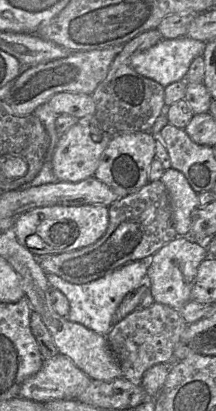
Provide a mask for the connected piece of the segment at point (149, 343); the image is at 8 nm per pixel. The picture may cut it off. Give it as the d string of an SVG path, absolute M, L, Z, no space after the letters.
M157 302L146 308L138 307L116 322L107 333L106 339L119 362L121 377L133 384L140 384L148 368L158 363L170 365L174 349L186 326L179 311Z

